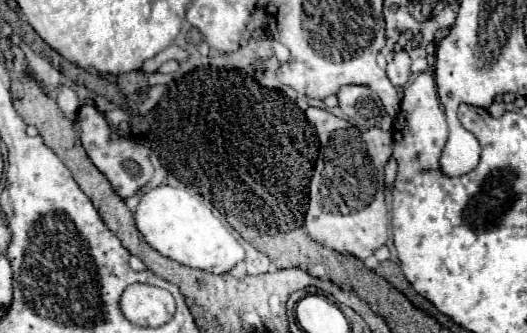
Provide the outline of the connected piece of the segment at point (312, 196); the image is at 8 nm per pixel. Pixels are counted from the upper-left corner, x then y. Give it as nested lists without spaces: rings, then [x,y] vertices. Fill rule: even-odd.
[[[309,107],[305,115],[315,127],[321,143],[309,185],[305,227],[317,243],[357,259],[367,259],[375,249],[385,245],[389,235],[383,199],[383,167],[393,153],[393,135],[377,127],[359,131],[349,121],[317,107]]]

